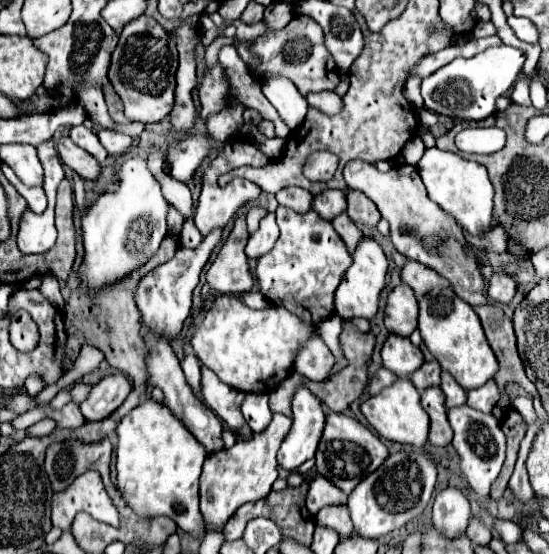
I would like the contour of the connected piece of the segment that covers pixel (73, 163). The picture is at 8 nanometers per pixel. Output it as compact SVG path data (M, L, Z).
M64 135L56 143L56 149L58 149L58 155L60 155L62 163L68 165L72 171L76 171L82 179L88 179L88 181L96 181L98 179L98 175L100 175L98 161L90 153L86 153L78 145L74 145L70 137Z

